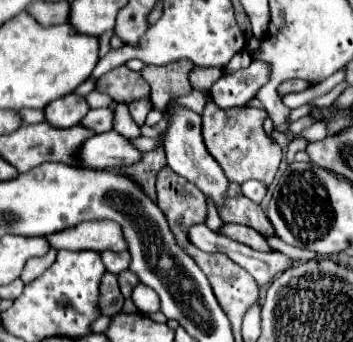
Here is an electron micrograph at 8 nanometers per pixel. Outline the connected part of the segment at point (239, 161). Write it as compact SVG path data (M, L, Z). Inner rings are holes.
M194 67L192 75L188 77L192 87L206 95L206 107L202 111L204 145L208 147L208 153L220 163L220 167L224 169L224 173L230 181L244 183L248 179L258 179L258 181L270 185L278 171L278 165L282 161L282 149L280 149L280 145L272 143L262 129L262 123L268 115L264 109L250 106L238 107L238 109L216 107L216 103L212 103L212 97L210 97L210 87L220 77L220 71L222 69L216 69L216 67L202 67L202 69Z

